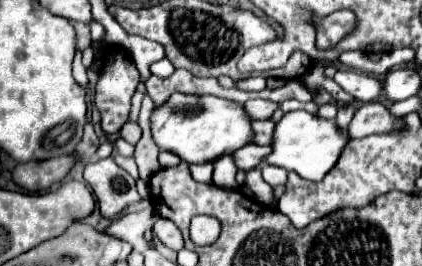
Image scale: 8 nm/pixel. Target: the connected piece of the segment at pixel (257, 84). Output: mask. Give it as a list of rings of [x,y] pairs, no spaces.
[[[243,78],[243,80],[235,82],[235,88],[239,88],[239,90],[263,90],[265,78]]]

